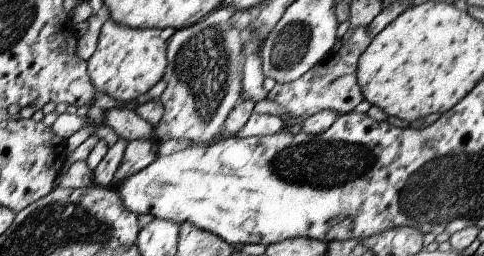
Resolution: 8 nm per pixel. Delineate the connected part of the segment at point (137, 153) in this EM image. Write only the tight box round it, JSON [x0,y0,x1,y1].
[111,140,159,188]

